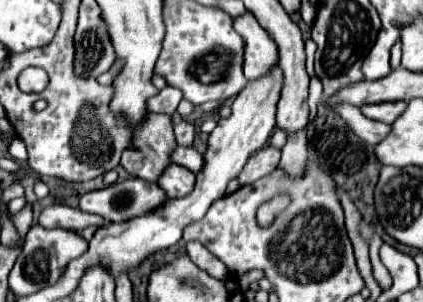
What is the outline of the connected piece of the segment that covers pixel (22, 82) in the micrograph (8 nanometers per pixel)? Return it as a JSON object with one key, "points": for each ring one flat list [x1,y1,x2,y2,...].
{"points":[[28,67,24,69,18,77,18,86,23,92,42,92,49,82,47,73,38,67]]}

